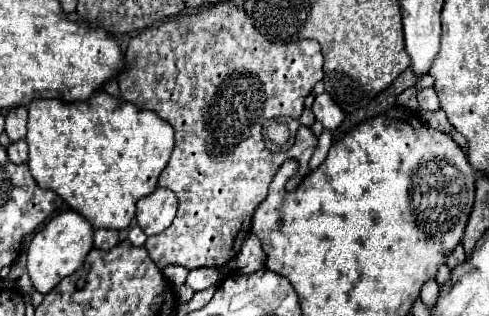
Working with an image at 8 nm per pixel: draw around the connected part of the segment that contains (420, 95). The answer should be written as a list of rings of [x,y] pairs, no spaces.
[[[426,87],[426,89],[420,89],[416,93],[416,99],[420,103],[422,109],[428,109],[428,111],[436,111],[440,105],[438,105],[438,97],[436,97],[436,91],[434,87]]]

